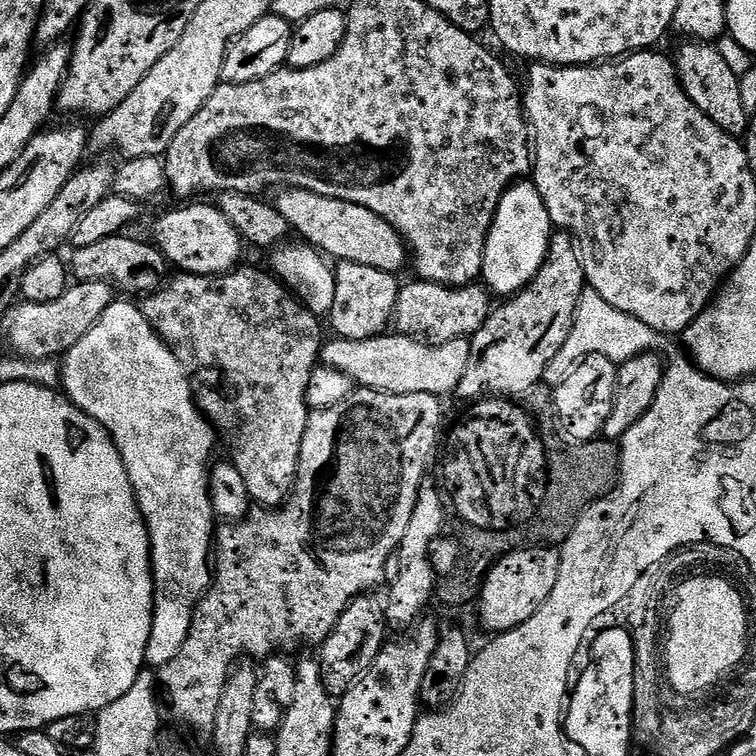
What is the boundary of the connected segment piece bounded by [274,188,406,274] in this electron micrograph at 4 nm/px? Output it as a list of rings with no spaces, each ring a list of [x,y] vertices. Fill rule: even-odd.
[[[285,188],[275,193],[274,203],[278,214],[286,218],[289,229],[296,232],[303,243],[313,247],[317,252],[333,261],[358,262],[358,266],[374,266],[374,270],[400,274],[404,264],[406,268],[406,241],[403,236],[397,234],[392,226],[374,210],[366,210],[366,206],[358,206],[354,202],[342,202],[342,198],[326,198],[322,194],[314,194],[310,190],[301,188]]]

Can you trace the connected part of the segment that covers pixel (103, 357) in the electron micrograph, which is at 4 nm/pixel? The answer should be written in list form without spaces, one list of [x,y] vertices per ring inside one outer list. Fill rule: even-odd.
[[[124,298],[113,299],[112,305],[106,310],[106,314],[102,314],[102,318],[98,318],[98,322],[94,322],[94,326],[90,326],[90,330],[82,338],[82,342],[78,342],[78,346],[74,346],[69,352],[64,353],[62,357],[62,391],[74,406],[81,408],[90,418],[94,418],[94,422],[101,424],[111,436],[114,446],[126,466],[130,486],[136,495],[142,518],[146,522],[146,530],[150,538],[150,550],[152,551],[152,585],[154,586],[154,594],[152,595],[152,629],[150,630],[150,642],[146,642],[146,658],[144,662],[149,669],[159,670],[162,666],[166,666],[166,662],[170,662],[170,658],[174,658],[178,654],[178,650],[182,650],[182,642],[186,642],[186,634],[190,632],[190,622],[196,609],[196,603],[204,597],[204,593],[208,591],[208,587],[212,585],[214,579],[212,559],[214,556],[214,533],[218,524],[214,519],[212,500],[208,497],[208,472],[210,470],[210,461],[213,459],[213,457],[211,458],[212,447],[215,446],[216,440],[218,441],[218,436],[213,425],[208,423],[204,413],[200,411],[200,407],[192,399],[192,385],[186,379],[180,363],[174,358],[174,354],[169,350],[168,345],[161,340],[156,331],[146,322],[143,311],[137,305],[135,308],[134,305],[127,304],[127,302],[132,302],[127,299],[124,299],[125,301],[120,299]]]

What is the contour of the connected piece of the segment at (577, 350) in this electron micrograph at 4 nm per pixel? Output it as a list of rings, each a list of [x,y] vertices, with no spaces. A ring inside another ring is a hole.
[[[585,291],[576,308],[576,317],[570,334],[566,338],[562,350],[558,350],[554,362],[550,362],[544,380],[547,383],[550,382],[549,385],[552,386],[559,384],[566,370],[575,368],[586,354],[602,354],[611,360],[623,362],[643,352],[653,351],[657,347],[656,340],[658,341],[658,333],[650,330],[650,326],[646,326],[646,322],[638,322],[638,318],[622,314],[622,310],[614,310],[614,306],[610,306],[610,302],[602,302],[602,298],[597,292]]]

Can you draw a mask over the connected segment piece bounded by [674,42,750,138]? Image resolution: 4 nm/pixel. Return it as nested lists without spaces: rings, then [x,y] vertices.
[[[684,42],[674,55],[676,73],[680,84],[686,90],[690,102],[714,122],[714,126],[722,126],[726,134],[737,138],[743,137],[748,131],[750,114],[746,106],[742,106],[742,86],[740,76],[730,70],[716,46],[703,42]]]

